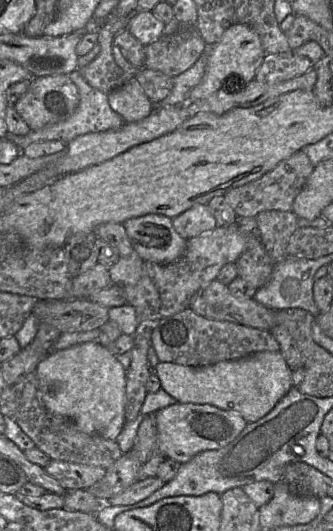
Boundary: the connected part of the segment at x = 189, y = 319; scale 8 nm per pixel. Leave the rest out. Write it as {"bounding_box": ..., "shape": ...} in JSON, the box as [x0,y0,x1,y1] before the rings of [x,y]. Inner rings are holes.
{"bounding_box":[150,307,280,367],"shape":[[[189,307],[152,323],[150,345],[160,362],[190,367],[205,367],[221,361],[240,359],[255,352],[280,350],[278,341],[269,331],[207,319]]]}

